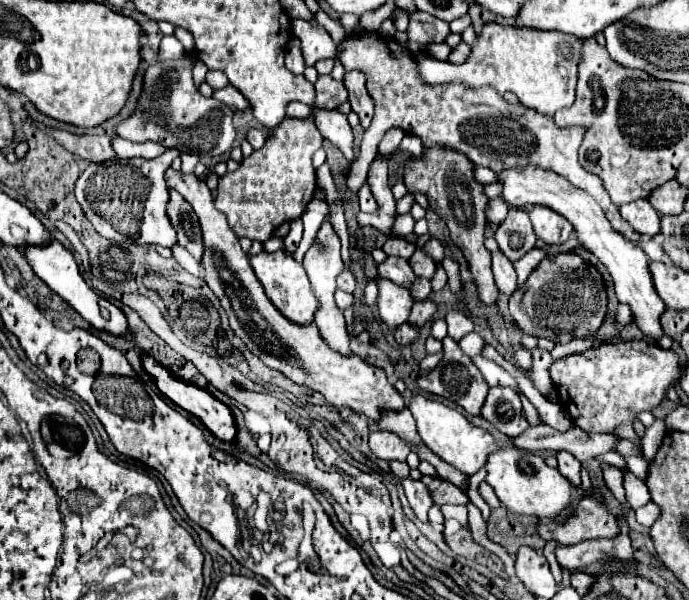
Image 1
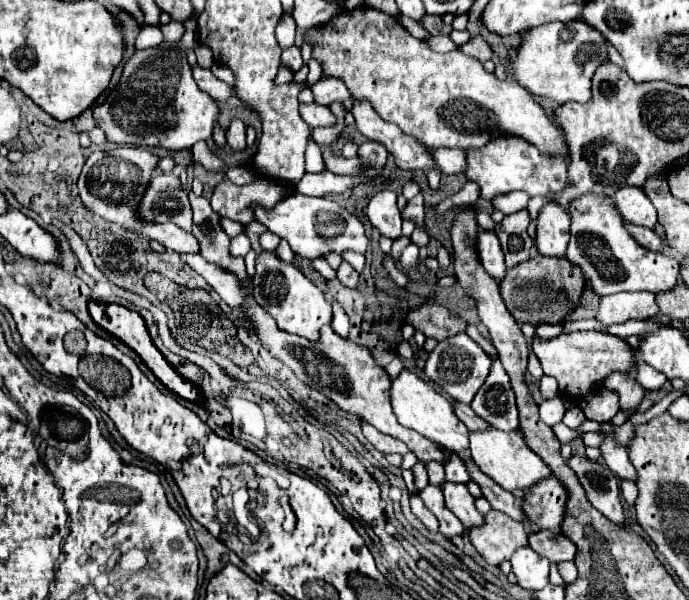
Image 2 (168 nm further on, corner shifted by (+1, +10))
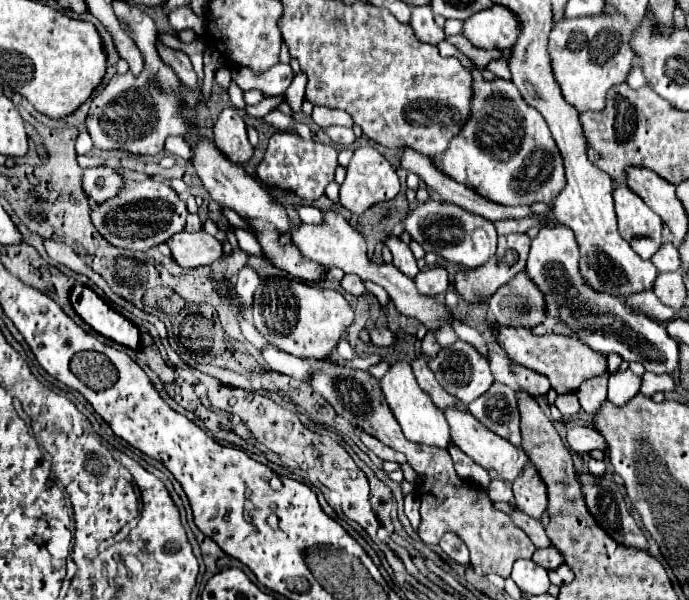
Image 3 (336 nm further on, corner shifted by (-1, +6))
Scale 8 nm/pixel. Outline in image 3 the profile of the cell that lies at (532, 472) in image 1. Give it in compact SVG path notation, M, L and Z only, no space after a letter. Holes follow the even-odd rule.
M446 406L444 408L446 414L446 422L450 426L450 438L452 442L464 452L468 454L476 464L480 464L482 468L490 470L494 468L506 482L514 482L516 476L522 472L522 468L526 466L528 458L520 448L514 448L508 440L502 440L500 436L496 436L494 432L490 432L484 424L480 424L468 410L460 410L458 406Z

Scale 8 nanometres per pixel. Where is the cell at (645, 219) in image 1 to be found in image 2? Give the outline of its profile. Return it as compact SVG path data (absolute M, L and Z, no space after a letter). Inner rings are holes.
M636 186L620 188L614 196L614 202L624 220L646 228L656 226L656 208L652 206L650 198L644 194L642 188L636 188Z

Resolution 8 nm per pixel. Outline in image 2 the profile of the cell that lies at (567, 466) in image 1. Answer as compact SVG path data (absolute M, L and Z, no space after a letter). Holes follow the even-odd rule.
M570 456L566 462L578 476L590 504L614 524L622 524L624 514L622 514L620 486L616 474L604 462L598 464L580 456Z

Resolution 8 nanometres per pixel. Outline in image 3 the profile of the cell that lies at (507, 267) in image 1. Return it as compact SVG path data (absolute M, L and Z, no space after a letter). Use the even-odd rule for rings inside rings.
M428 200L424 204L412 206L404 218L404 230L412 236L412 240L416 240L424 248L424 252L434 252L458 266L476 268L496 254L498 234L494 224L448 202Z

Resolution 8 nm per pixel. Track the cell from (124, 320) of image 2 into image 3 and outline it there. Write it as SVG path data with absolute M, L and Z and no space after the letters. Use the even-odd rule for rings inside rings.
M76 284L70 290L70 302L74 312L98 334L128 346L128 348L140 348L140 332L138 328L126 320L122 314L112 310L106 302L102 302L100 296L96 296L94 290L88 286Z

